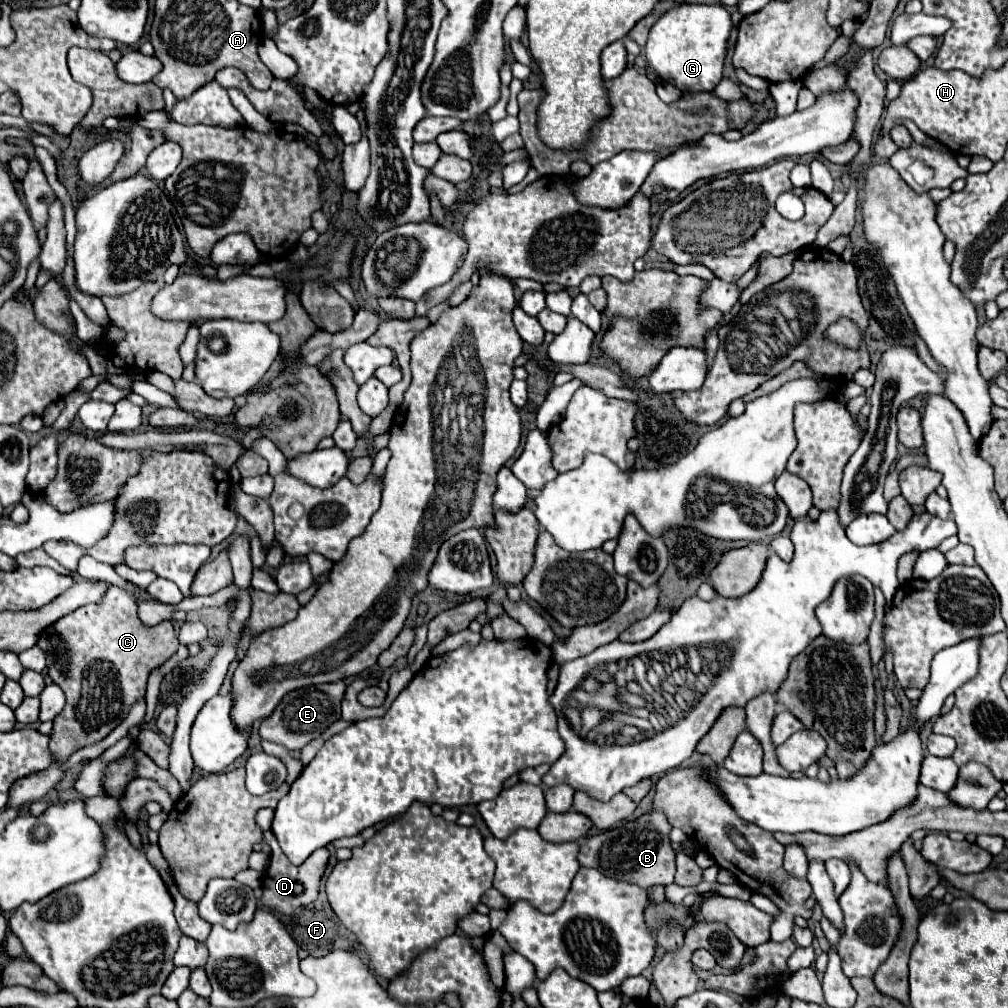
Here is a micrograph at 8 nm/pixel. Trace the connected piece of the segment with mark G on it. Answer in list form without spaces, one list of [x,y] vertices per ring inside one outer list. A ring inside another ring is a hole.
[[[676,5],[650,29],[650,37],[644,47],[646,61],[662,79],[674,81],[682,93],[714,91],[722,79],[732,27],[730,13],[722,5]]]

